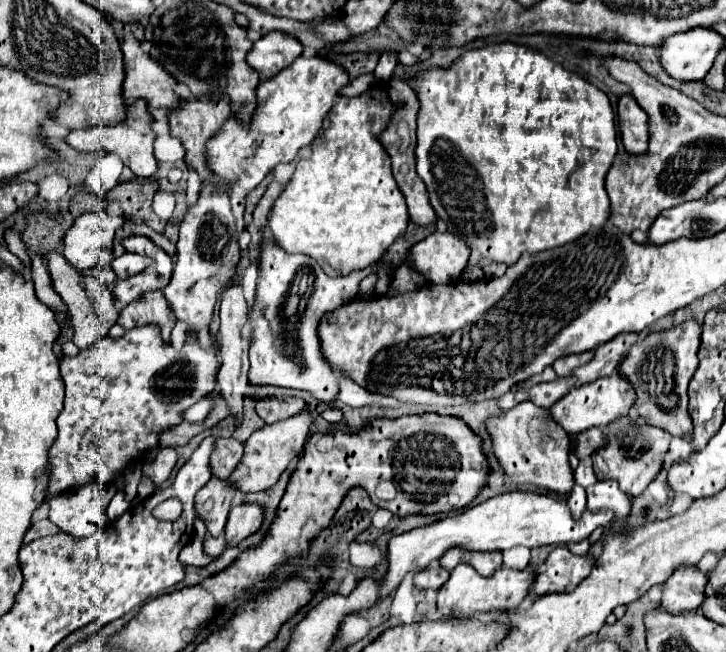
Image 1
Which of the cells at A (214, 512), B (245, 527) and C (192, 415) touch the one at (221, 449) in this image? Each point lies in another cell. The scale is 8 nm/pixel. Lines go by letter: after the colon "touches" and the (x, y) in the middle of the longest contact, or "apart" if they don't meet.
A: touches (218, 478)
B: apart
C: apart

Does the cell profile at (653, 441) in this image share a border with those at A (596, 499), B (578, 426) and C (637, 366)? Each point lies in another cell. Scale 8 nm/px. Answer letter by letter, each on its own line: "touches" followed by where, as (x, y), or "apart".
A: touches (618, 486)
B: touches (616, 420)
C: touches (653, 425)

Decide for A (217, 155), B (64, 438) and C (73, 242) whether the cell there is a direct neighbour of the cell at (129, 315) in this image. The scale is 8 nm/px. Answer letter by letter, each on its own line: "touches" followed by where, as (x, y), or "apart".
A: touches (168, 305)
B: touches (148, 324)
C: apart

